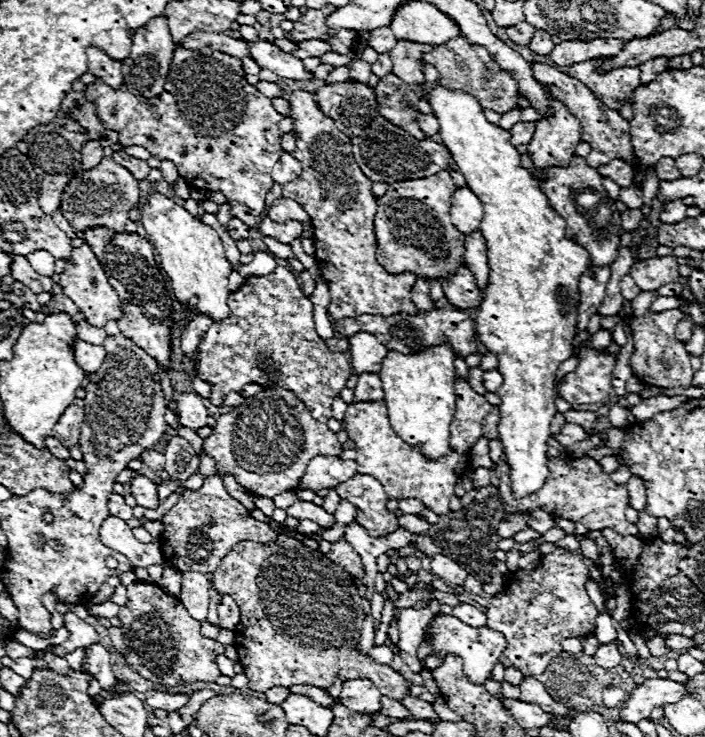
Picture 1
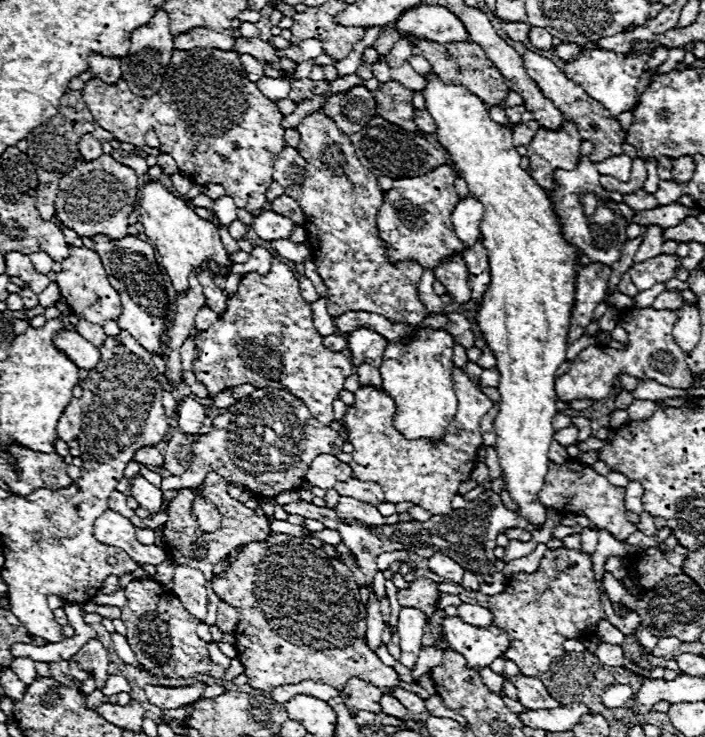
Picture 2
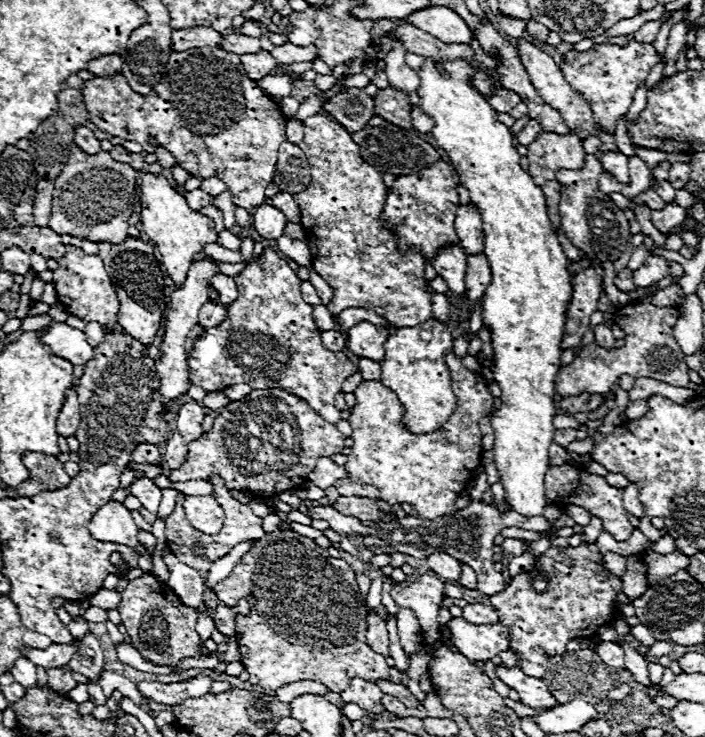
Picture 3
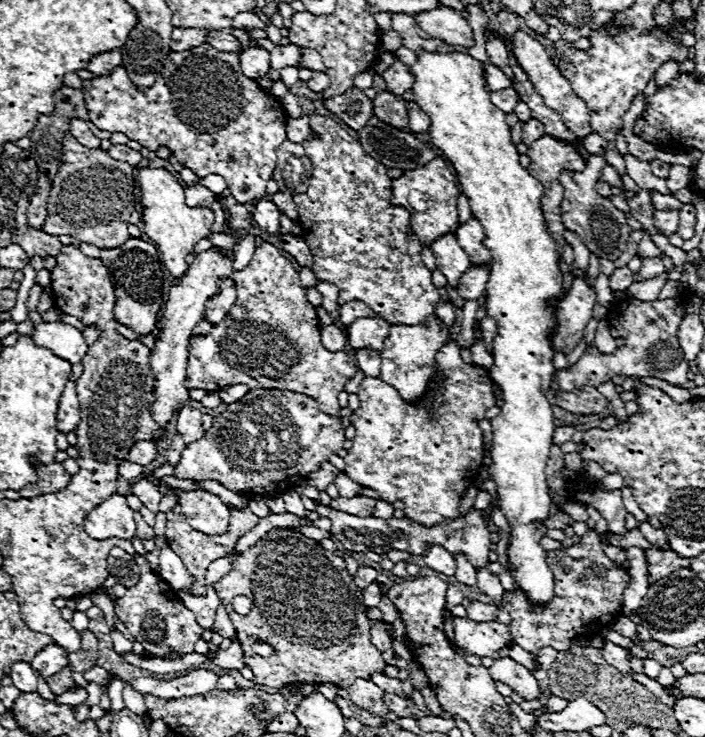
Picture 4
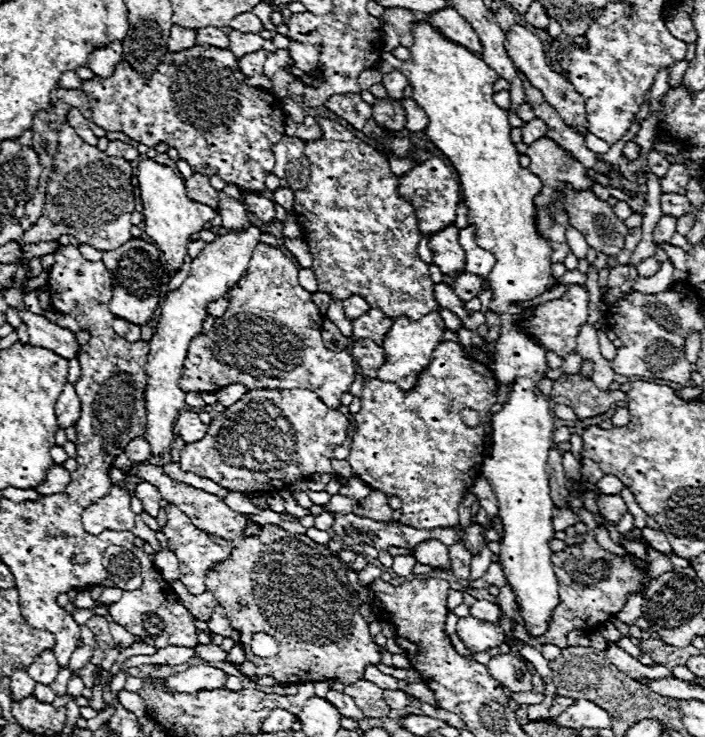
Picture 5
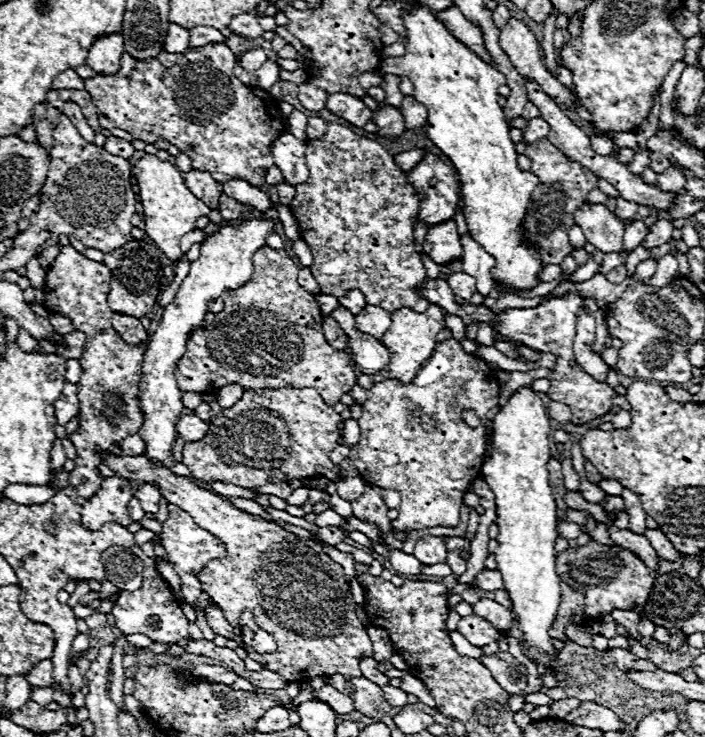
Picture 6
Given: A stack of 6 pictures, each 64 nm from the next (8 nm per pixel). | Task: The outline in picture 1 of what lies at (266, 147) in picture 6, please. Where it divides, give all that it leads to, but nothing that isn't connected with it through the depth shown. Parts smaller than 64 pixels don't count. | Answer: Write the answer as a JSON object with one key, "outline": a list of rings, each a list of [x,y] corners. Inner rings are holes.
{"outline":[[[176,48],[166,76],[164,92],[158,98],[140,98],[126,90],[126,86],[112,90],[102,80],[88,84],[84,96],[96,104],[96,114],[100,116],[104,128],[112,128],[120,136],[122,146],[144,146],[158,160],[172,160],[178,174],[198,190],[220,190],[228,200],[244,204],[254,212],[264,210],[264,198],[272,188],[274,180],[270,176],[276,160],[282,154],[278,122],[284,118],[274,110],[270,98],[262,96],[256,86],[246,84],[242,64],[238,58],[210,48],[184,50]],[[152,138],[152,140],[150,140]],[[192,178],[204,180],[204,184],[192,182]]]}

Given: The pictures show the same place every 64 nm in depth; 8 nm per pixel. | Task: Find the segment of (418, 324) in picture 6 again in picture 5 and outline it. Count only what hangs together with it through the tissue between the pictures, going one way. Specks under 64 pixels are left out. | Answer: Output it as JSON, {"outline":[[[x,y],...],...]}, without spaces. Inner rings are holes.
{"outline":[[[430,312],[428,316],[422,316],[420,320],[408,320],[406,316],[398,316],[392,322],[392,328],[388,332],[388,336],[384,336],[382,348],[386,352],[386,364],[384,368],[380,368],[378,372],[378,380],[384,382],[394,382],[398,384],[402,390],[410,390],[414,388],[412,384],[418,382],[420,372],[430,364],[432,360],[432,352],[436,350],[436,346],[442,342],[442,332],[446,330],[440,312]]]}

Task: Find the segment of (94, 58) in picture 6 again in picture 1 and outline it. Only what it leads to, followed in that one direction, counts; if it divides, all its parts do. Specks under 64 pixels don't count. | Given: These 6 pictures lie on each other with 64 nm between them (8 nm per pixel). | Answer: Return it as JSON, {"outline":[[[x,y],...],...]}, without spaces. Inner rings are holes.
{"outline":[[[88,48],[88,72],[98,80],[104,80],[104,84],[108,84],[110,88],[118,88],[124,84],[120,66],[120,62],[104,56],[104,52],[100,52],[98,48]]]}

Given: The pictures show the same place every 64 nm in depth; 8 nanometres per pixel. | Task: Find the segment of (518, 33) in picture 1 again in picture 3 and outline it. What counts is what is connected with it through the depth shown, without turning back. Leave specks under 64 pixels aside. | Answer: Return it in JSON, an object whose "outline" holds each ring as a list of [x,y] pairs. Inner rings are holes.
{"outline":[[[498,14],[498,24],[500,24],[500,30],[512,38],[520,38],[524,36],[524,30],[526,30],[526,22],[522,20],[516,20],[516,18],[508,18],[504,14]]]}

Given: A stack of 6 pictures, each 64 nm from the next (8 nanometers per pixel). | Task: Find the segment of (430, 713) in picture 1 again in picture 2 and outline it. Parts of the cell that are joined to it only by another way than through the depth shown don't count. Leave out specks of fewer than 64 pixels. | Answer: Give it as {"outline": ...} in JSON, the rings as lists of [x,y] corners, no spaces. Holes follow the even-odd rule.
{"outline":[[[394,688],[392,690],[392,696],[396,696],[410,712],[414,712],[414,714],[420,714],[420,712],[426,712],[426,706],[424,706],[424,700],[422,698],[418,698],[416,694],[412,694],[412,692],[408,692],[408,690],[404,690],[404,688]]]}

